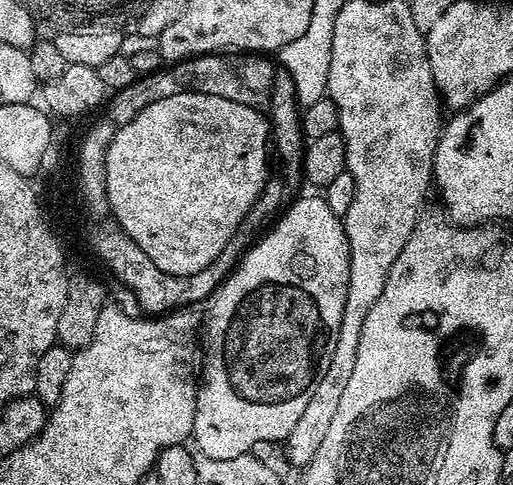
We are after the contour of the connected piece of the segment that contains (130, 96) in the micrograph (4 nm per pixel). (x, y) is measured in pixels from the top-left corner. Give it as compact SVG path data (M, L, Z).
M236 52L200 53L198 57L188 57L186 61L174 61L157 69L154 73L142 72L131 87L116 90L108 98L107 116L119 126L131 123L143 107L151 107L151 103L159 103L159 99L167 99L167 95L176 93L206 93L219 95L223 99L231 99L235 103L243 103L261 107L269 100L273 89L275 65L261 55L238 55Z

